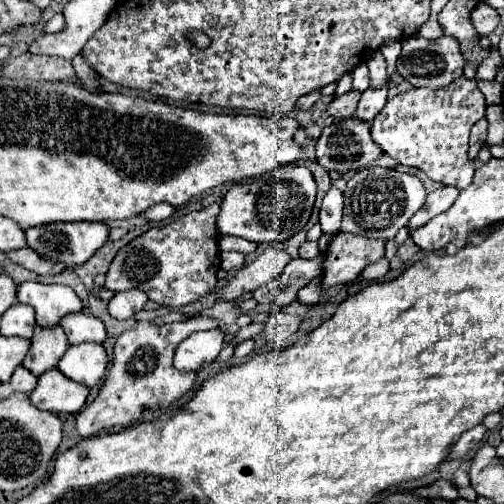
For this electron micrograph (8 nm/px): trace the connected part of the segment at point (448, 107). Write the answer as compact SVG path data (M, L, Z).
M460 77L440 89L410 89L392 97L376 115L376 119L372 121L372 139L398 163L422 169L436 183L464 189L472 183L472 175L476 169L476 163L468 159L468 135L472 125L484 117L484 109L484 95L476 87L474 79Z

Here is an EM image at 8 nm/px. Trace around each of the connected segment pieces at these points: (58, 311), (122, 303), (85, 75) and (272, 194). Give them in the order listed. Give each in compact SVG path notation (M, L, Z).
M26 281L18 287L18 301L34 307L36 321L42 327L60 325L62 317L84 311L80 297L66 285L46 285Z
M128 289L128 291L120 291L116 293L110 303L108 303L108 311L112 317L116 319L130 319L134 317L136 311L140 311L144 307L144 303L148 301L148 297L144 295L144 291L140 289Z
M79 53L72 59L72 64L82 83L82 85L89 91L94 93L104 92L97 84L96 74L88 65L84 56Z
M294 167L292 179L270 177L252 183L238 183L224 195L218 215L218 231L222 235L236 235L254 243L286 241L308 223L314 197L316 183L308 167Z

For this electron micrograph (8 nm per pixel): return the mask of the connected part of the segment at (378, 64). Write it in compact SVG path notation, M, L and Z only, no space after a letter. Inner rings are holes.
M380 51L368 59L368 69L370 69L370 87L380 87L380 83L388 83L388 63Z

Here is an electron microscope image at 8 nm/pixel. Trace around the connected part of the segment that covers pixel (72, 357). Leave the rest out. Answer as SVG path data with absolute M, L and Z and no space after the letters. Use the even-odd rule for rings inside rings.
M98 343L70 345L58 363L58 369L68 379L82 383L86 387L94 387L98 381L102 381L106 375L106 367L106 351Z

